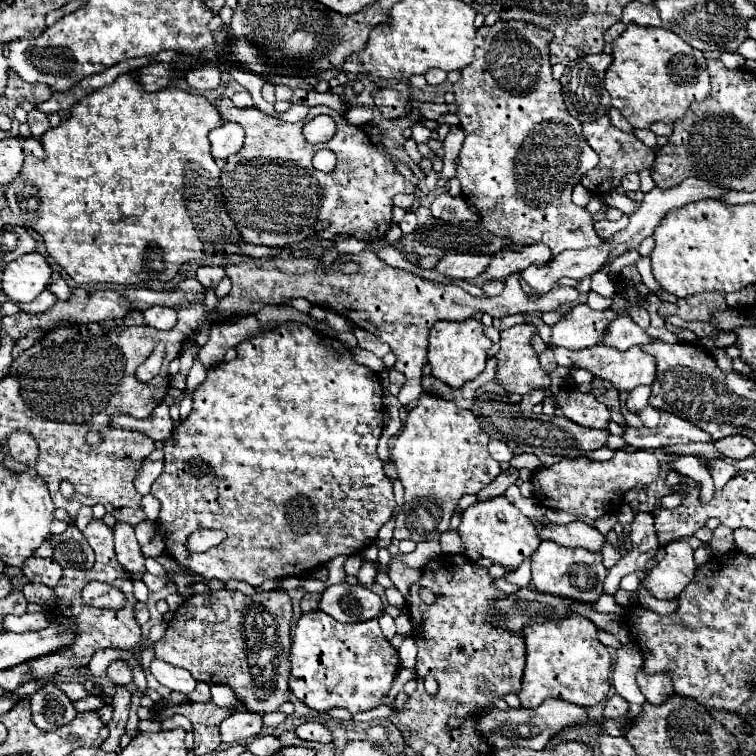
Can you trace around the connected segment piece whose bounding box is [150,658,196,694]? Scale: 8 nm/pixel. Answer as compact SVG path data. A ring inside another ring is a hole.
M154 658L152 664L150 664L150 672L152 676L168 686L170 690L178 690L178 692L184 692L184 694L190 694L196 686L196 680L192 678L192 674L188 674L188 670L184 668L174 668L174 666L168 666L166 662Z

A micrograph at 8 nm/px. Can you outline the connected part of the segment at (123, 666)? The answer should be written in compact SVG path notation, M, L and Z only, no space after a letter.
M114 660L106 672L112 678L112 682L116 682L116 684L130 684L132 682L132 668L128 666L126 660Z

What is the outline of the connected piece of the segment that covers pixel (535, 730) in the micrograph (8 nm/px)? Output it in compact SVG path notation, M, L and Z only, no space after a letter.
M546 698L538 708L518 708L518 710L498 710L492 708L492 714L484 714L480 718L480 730L484 730L484 740L494 748L508 748L508 746L520 746L520 748L530 748L530 750L544 750L550 742L552 736L560 734L562 730L570 726L584 726L590 724L590 716L584 706L576 706L572 702L556 700L556 698Z

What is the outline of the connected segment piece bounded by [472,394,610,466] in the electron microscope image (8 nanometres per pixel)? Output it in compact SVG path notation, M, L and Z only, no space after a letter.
M498 394L478 396L472 406L472 412L476 414L482 430L486 430L490 438L498 438L504 442L510 442L510 440L516 442L516 446L520 446L524 452L536 454L544 466L552 466L556 460L562 460L562 458L588 456L584 452L606 446L606 440L610 436L608 430L582 428L582 426L576 426L574 422L568 422L568 418L564 416L532 414L532 418L528 418L528 412L522 412L522 410L514 412L514 404L506 402L506 396L498 396Z

